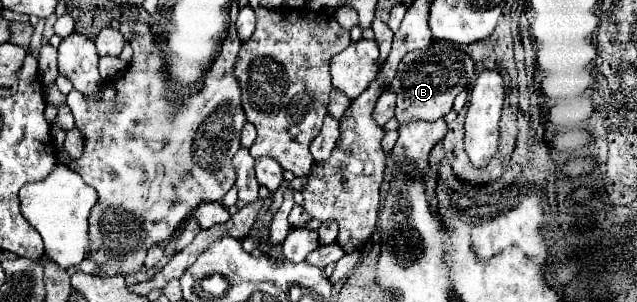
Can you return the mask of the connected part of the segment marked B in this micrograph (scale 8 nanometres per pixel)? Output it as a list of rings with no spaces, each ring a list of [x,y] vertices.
[[[435,40],[425,50],[409,52],[399,62],[395,80],[389,86],[397,94],[395,118],[399,120],[399,124],[409,124],[415,120],[433,122],[443,118],[453,108],[455,96],[463,88],[467,88],[471,76],[473,76],[473,60],[451,42]]]

